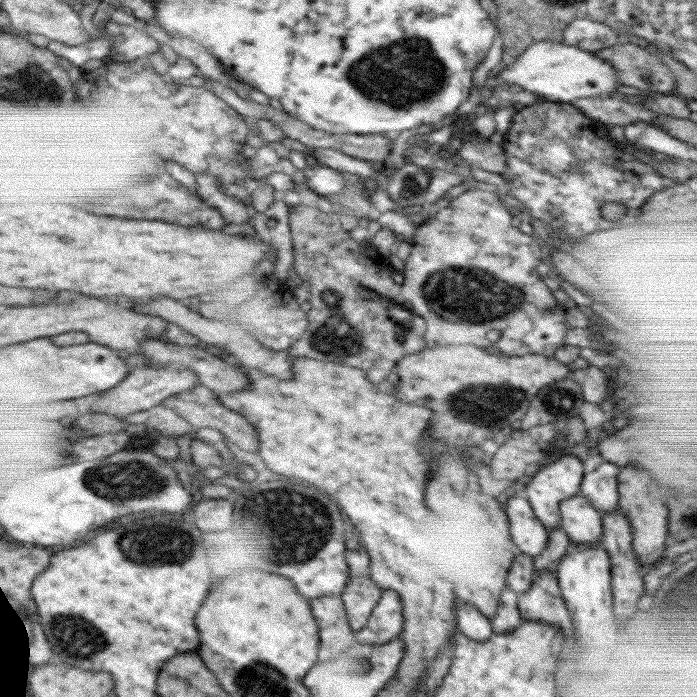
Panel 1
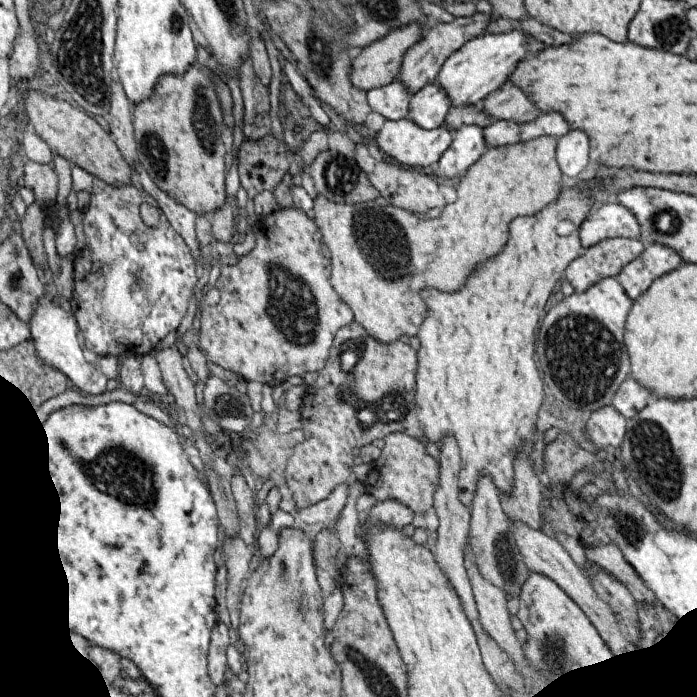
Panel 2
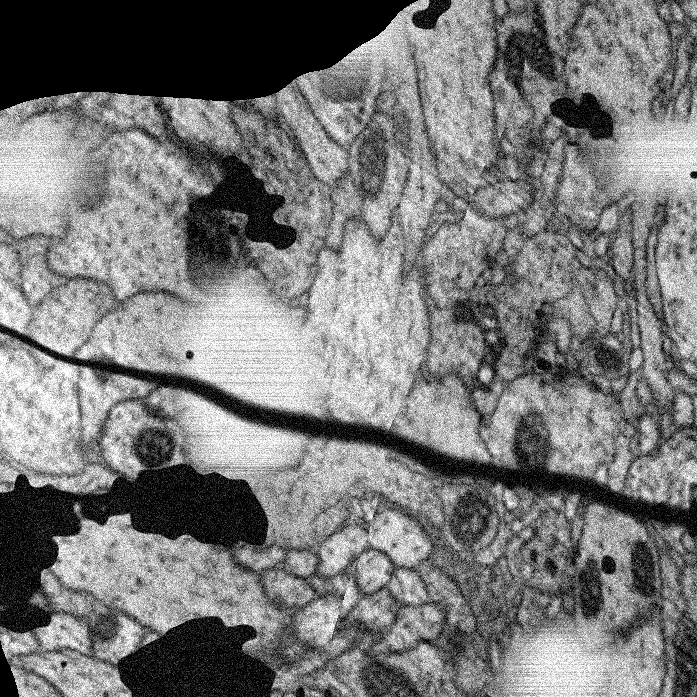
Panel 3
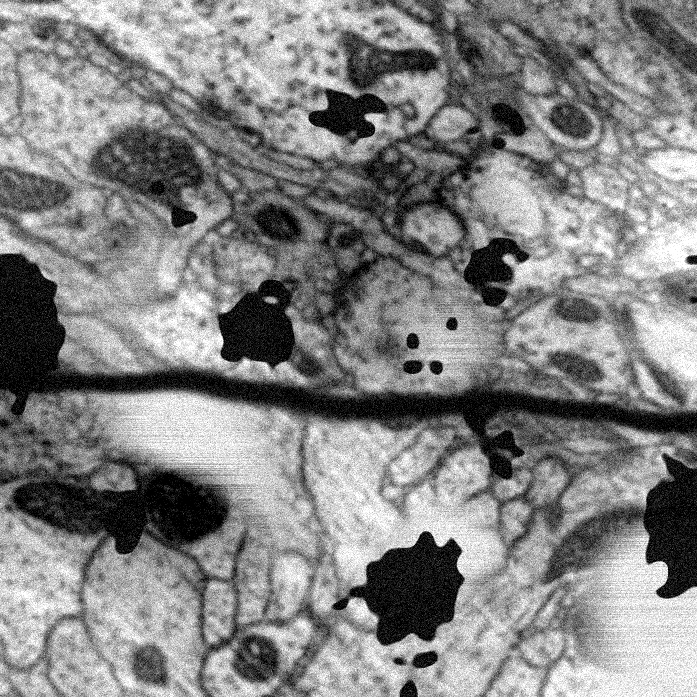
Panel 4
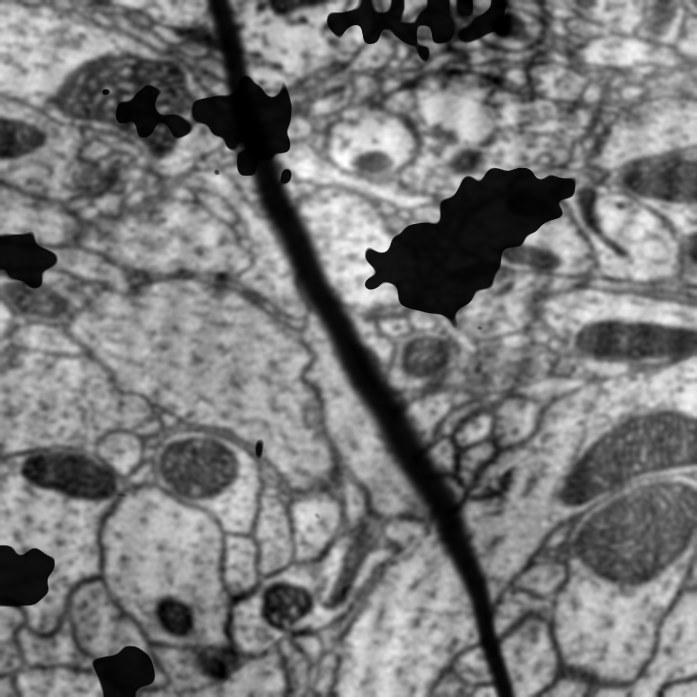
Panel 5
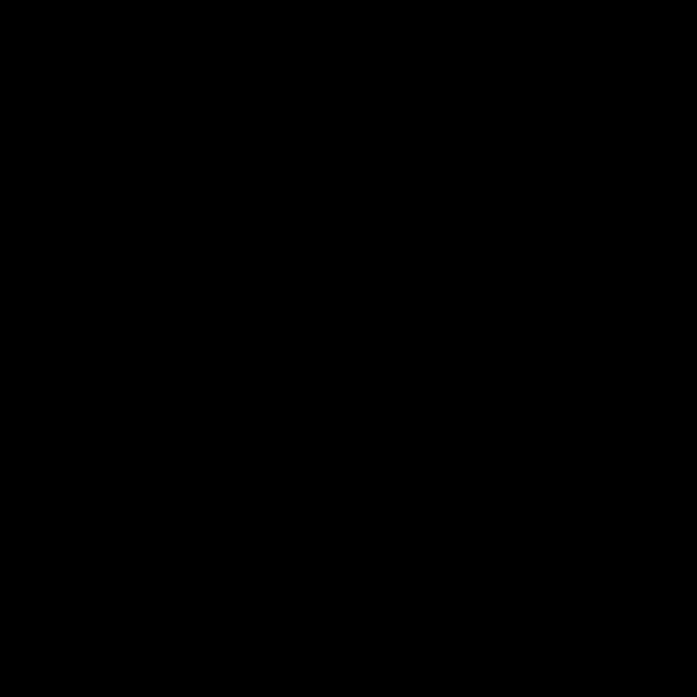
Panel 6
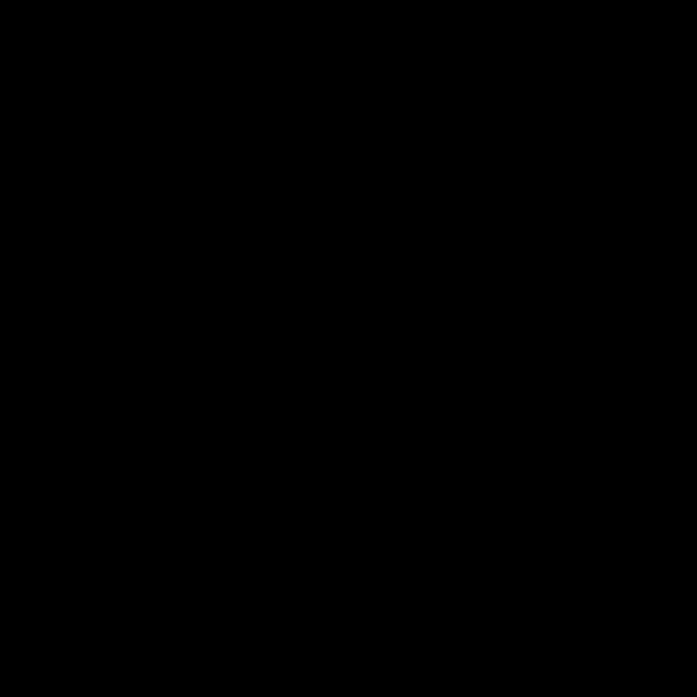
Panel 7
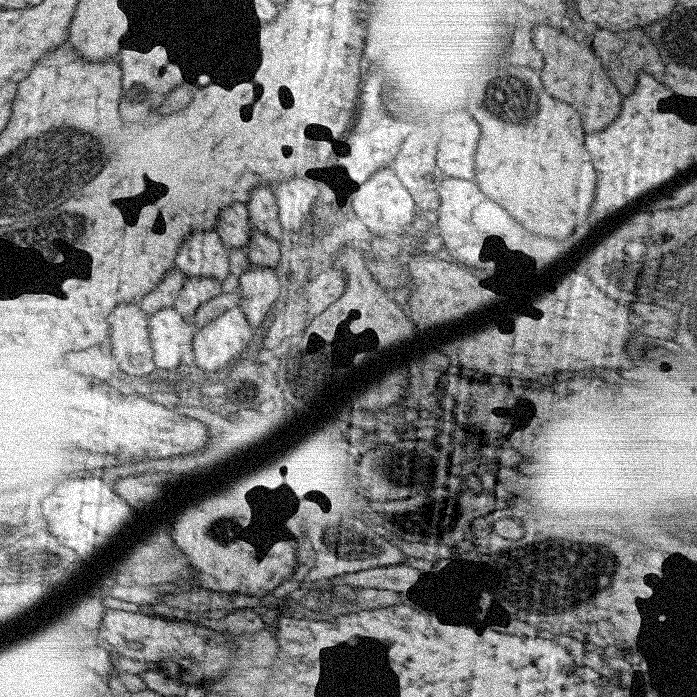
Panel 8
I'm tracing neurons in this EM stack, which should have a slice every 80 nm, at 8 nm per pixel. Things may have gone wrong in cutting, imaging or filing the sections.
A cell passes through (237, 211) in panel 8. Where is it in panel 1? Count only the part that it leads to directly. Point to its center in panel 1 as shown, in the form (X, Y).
(543, 602)

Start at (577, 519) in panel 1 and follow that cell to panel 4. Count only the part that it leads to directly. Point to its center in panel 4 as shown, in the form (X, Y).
(484, 511)

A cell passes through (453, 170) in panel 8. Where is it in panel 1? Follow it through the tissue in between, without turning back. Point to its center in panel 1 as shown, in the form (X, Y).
(335, 636)

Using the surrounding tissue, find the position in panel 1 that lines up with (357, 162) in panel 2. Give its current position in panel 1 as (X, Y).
(563, 421)

